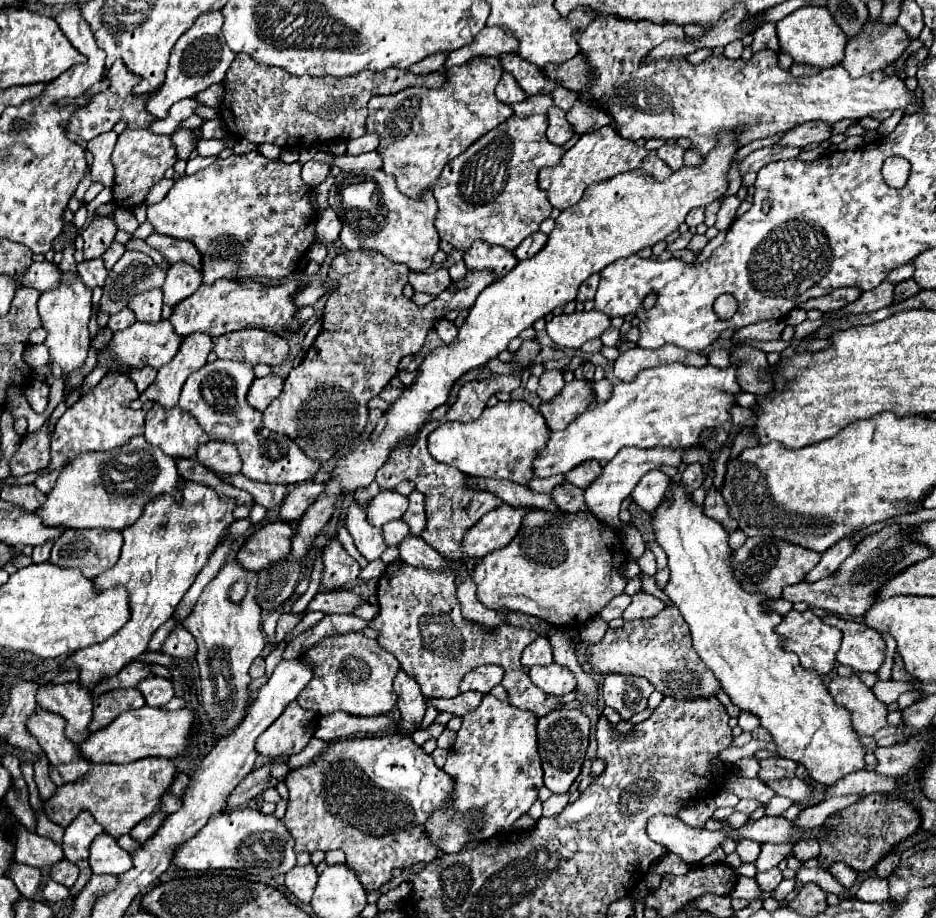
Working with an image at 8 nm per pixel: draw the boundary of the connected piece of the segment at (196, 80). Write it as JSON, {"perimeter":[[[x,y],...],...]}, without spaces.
{"perimeter":[[[208,12],[208,14],[200,16],[194,22],[194,26],[188,32],[184,32],[184,36],[180,36],[180,40],[174,44],[172,54],[170,54],[166,82],[158,88],[158,92],[154,92],[146,98],[144,108],[148,108],[148,114],[158,116],[158,120],[162,120],[168,116],[168,110],[174,102],[192,98],[194,94],[202,92],[204,88],[224,80],[226,70],[232,64],[236,54],[228,48],[228,44],[224,44],[222,24],[224,24],[222,12]]]}

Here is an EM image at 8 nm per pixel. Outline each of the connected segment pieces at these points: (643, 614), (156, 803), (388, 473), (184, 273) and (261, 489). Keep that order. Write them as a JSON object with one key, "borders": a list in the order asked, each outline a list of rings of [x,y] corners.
{"borders":[[[[636,592],[632,596],[632,602],[630,606],[624,610],[622,618],[624,620],[640,620],[640,618],[652,618],[656,616],[658,612],[664,610],[664,602],[660,602],[658,598],[654,598],[652,594],[646,594],[646,592]]],[[[142,758],[130,764],[94,764],[88,772],[88,776],[84,776],[84,780],[76,780],[76,784],[62,784],[56,790],[56,796],[52,796],[52,800],[42,802],[42,812],[60,826],[68,826],[82,810],[88,810],[98,824],[104,826],[104,830],[110,836],[122,836],[128,834],[140,820],[144,820],[146,816],[150,816],[152,812],[160,810],[160,796],[164,794],[164,790],[168,790],[168,786],[172,784],[176,774],[176,766],[172,760],[168,758]]],[[[418,436],[416,442],[408,444],[408,446],[400,446],[392,452],[392,458],[386,466],[382,466],[376,474],[376,482],[378,486],[384,490],[392,490],[396,488],[398,482],[402,480],[412,480],[416,484],[416,490],[424,494],[424,510],[428,516],[428,526],[422,532],[422,538],[436,550],[440,552],[444,558],[456,562],[462,560],[462,540],[464,534],[468,532],[468,528],[472,528],[486,512],[490,512],[492,508],[500,506],[502,502],[490,494],[490,492],[476,492],[476,490],[468,490],[464,486],[466,482],[466,474],[462,474],[460,470],[448,466],[448,464],[440,464],[436,462],[430,452],[426,450],[428,446],[428,438]]],[[[184,262],[172,264],[170,270],[166,272],[164,286],[162,286],[164,304],[176,306],[178,302],[182,302],[190,294],[194,294],[200,284],[202,284],[202,272],[198,272],[196,268],[188,266]]],[[[238,472],[236,476],[220,476],[216,474],[222,482],[236,486],[240,490],[246,490],[256,504],[262,504],[264,508],[278,508],[286,496],[286,486],[280,484],[264,484],[264,482],[256,482],[256,480],[248,480],[242,472]]]]}

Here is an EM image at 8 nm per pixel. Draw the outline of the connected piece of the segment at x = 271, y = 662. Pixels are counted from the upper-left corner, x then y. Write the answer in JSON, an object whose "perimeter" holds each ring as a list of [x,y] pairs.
{"perimeter":[[[276,648],[274,649],[269,656],[265,658],[266,663],[266,672],[265,676],[268,678],[272,675],[272,672],[277,664],[283,659],[283,649]]]}

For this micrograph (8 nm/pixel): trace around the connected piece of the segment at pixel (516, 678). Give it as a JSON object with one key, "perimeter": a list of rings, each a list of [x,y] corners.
{"perimeter":[[[396,560],[388,564],[378,578],[376,596],[380,612],[374,620],[366,621],[352,614],[330,614],[314,628],[294,638],[286,646],[284,658],[292,660],[302,656],[302,652],[306,652],[324,636],[359,632],[370,627],[380,632],[378,644],[382,648],[388,648],[388,652],[398,658],[402,670],[420,684],[420,690],[426,698],[454,698],[460,694],[458,684],[466,676],[466,672],[484,664],[498,664],[504,669],[501,685],[508,692],[508,702],[514,708],[530,710],[538,718],[560,710],[560,698],[552,698],[540,692],[540,688],[530,682],[530,676],[520,664],[522,650],[532,644],[538,634],[534,630],[524,630],[510,624],[496,628],[496,632],[480,632],[476,624],[464,620],[454,590],[456,584],[452,568],[448,568],[448,572],[432,572],[432,568],[416,568],[404,564],[402,560]]]}

